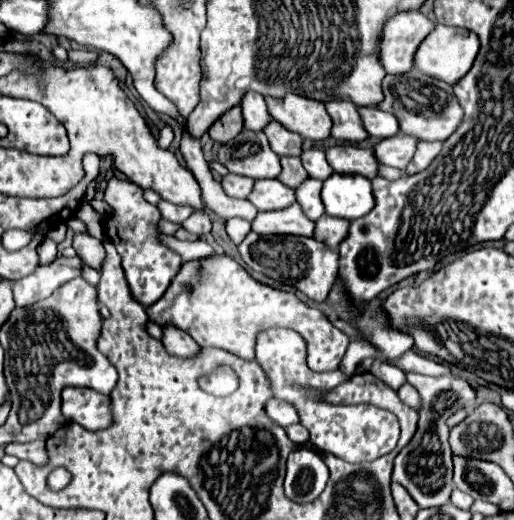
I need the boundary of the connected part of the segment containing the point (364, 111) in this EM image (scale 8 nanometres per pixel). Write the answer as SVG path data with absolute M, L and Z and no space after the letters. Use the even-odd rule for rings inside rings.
M360 107L358 111L364 119L364 127L366 127L368 135L386 139L386 137L394 137L396 133L400 133L398 119L392 113L386 113L378 107Z

